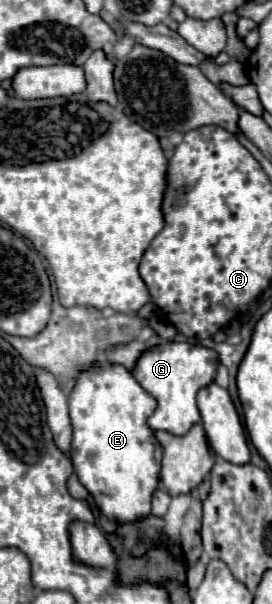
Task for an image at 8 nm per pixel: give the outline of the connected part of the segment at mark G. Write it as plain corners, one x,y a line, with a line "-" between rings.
164,343
150,351
146,351
136,367
134,367
134,379
142,385
144,391
148,391
156,401
158,407
154,415
148,419
150,429
158,431
170,431
174,435
184,435
190,431
192,425
200,423
200,411
196,405
196,395
202,387
208,387
216,379
218,371
218,353
214,349
192,345
192,343

